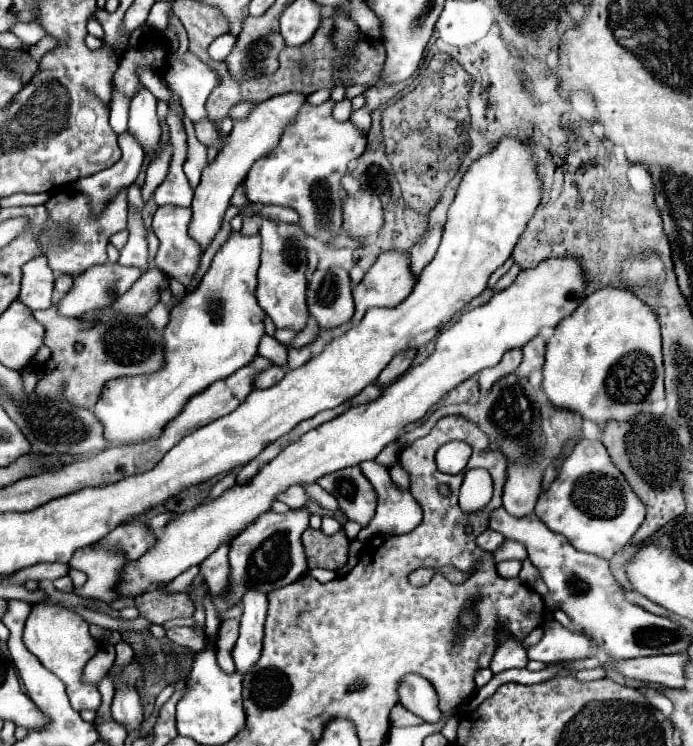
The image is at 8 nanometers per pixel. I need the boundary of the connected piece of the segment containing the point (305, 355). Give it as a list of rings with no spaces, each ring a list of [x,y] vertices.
[[[306,345],[306,347],[302,347],[302,349],[290,349],[290,351],[288,351],[288,371],[304,365],[310,357],[312,357],[310,345]]]

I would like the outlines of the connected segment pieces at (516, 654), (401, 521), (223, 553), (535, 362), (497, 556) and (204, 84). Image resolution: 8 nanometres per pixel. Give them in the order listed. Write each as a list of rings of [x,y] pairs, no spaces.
[[[500,629],[496,633],[496,651],[490,663],[490,671],[498,675],[512,667],[526,667],[526,663],[528,663],[528,657],[526,657],[526,649],[522,647],[522,641],[518,641],[516,637]]]
[[[364,461],[364,463],[360,463],[360,469],[366,475],[366,479],[372,483],[372,487],[376,489],[376,493],[378,493],[378,507],[376,507],[374,519],[370,521],[370,525],[366,529],[360,531],[358,539],[366,541],[368,537],[372,537],[376,533],[398,535],[398,533],[410,533],[412,529],[416,529],[420,525],[420,521],[422,521],[422,509],[420,509],[420,505],[416,503],[416,499],[410,493],[404,493],[404,491],[396,489],[396,485],[390,479],[388,469],[384,469],[382,465],[378,465],[376,461]]]
[[[222,543],[204,563],[200,563],[200,573],[206,579],[206,585],[214,593],[214,597],[228,593],[230,583],[230,563],[228,563],[230,543]]]
[[[534,337],[532,341],[528,341],[528,345],[522,347],[524,359],[520,363],[520,367],[516,369],[518,377],[528,377],[534,369],[544,365],[544,351],[546,351],[546,341],[542,337]]]
[[[506,539],[494,553],[494,563],[500,563],[500,561],[506,561],[506,559],[520,559],[524,561],[528,555],[526,555],[526,547],[518,541],[512,541],[512,539]]]
[[[172,51],[172,65],[164,75],[164,81],[168,89],[180,97],[184,113],[190,121],[212,121],[204,107],[212,89],[220,85],[220,75],[212,67],[202,63],[192,51],[186,51],[184,55]]]

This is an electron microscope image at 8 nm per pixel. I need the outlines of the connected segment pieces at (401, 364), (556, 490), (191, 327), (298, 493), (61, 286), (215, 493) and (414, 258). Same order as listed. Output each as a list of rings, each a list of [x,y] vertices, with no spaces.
[[[410,349],[410,351],[402,351],[402,353],[398,353],[398,355],[390,361],[390,365],[386,365],[386,369],[380,373],[378,381],[380,381],[382,385],[388,385],[388,383],[392,383],[394,379],[398,379],[398,377],[410,367],[414,355],[416,355],[416,349]]]
[[[582,439],[566,457],[558,479],[544,491],[534,511],[552,531],[562,533],[576,549],[610,559],[622,549],[646,517],[646,505],[612,463],[600,441]]]
[[[230,233],[228,241],[214,255],[212,265],[202,277],[200,287],[188,293],[186,299],[172,309],[170,323],[164,329],[164,365],[156,373],[122,377],[104,385],[94,413],[104,425],[104,439],[110,447],[136,445],[150,439],[158,439],[168,421],[172,421],[184,409],[190,397],[202,393],[214,381],[230,377],[234,371],[238,371],[254,359],[260,337],[264,335],[264,311],[260,309],[254,297],[260,251],[261,239],[258,235],[244,237],[242,233]]]
[[[292,485],[284,493],[280,493],[280,497],[276,497],[276,499],[282,501],[282,503],[286,503],[292,509],[298,509],[298,507],[306,507],[308,505],[308,495],[306,495],[306,491],[300,485]]]
[[[58,275],[56,277],[56,283],[54,283],[54,289],[60,293],[60,295],[66,295],[74,285],[74,279],[70,275]]]
[[[236,471],[230,473],[230,475],[226,475],[222,481],[218,481],[218,483],[212,487],[212,491],[210,491],[210,499],[220,497],[224,491],[228,491],[228,489],[234,485],[234,481],[236,481]]]
[[[434,227],[434,229],[428,231],[426,239],[422,239],[416,247],[410,249],[410,273],[414,277],[418,277],[422,273],[422,269],[436,255],[436,249],[440,245],[440,235],[442,235],[442,229],[440,227]]]

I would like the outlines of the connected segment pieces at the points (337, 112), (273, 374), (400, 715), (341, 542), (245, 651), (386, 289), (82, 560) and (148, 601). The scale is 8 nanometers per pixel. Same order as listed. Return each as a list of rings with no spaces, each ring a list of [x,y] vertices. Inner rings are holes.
[[[348,99],[338,101],[338,103],[334,105],[334,109],[332,109],[332,115],[334,115],[334,119],[336,119],[336,121],[348,121],[348,119],[350,119],[350,115],[352,115],[350,101],[348,101]]]
[[[272,367],[272,369],[268,369],[264,375],[258,375],[256,381],[254,381],[254,385],[256,385],[256,387],[276,385],[276,383],[284,377],[284,373],[286,373],[286,369],[282,369],[282,367]]]
[[[396,703],[390,713],[390,723],[392,723],[392,727],[410,727],[410,725],[418,723],[418,717],[414,713],[410,713],[408,709],[404,709],[400,703]]]
[[[306,529],[302,535],[302,543],[306,547],[310,569],[324,567],[324,569],[338,571],[348,561],[350,541],[344,529],[340,529],[334,535],[324,535],[320,529]]]
[[[248,589],[242,597],[242,605],[244,613],[240,619],[240,637],[232,649],[238,673],[246,673],[260,659],[268,599],[258,589]]]
[[[386,251],[386,253],[382,253],[376,259],[376,263],[368,269],[364,279],[358,285],[354,285],[354,289],[352,289],[352,295],[356,299],[356,313],[354,313],[354,317],[350,319],[350,323],[346,327],[360,323],[360,319],[364,317],[364,313],[370,307],[390,309],[390,307],[400,305],[410,295],[412,289],[414,289],[414,281],[412,281],[412,275],[408,273],[408,253],[404,253],[404,251]]]
[[[98,543],[80,549],[80,553],[72,557],[72,567],[84,571],[88,575],[88,581],[82,585],[82,589],[76,589],[74,593],[112,603],[120,597],[116,585],[120,583],[120,573],[124,565],[122,561],[124,557],[120,557],[120,553],[108,553],[108,549]]]
[[[154,589],[136,597],[136,609],[142,617],[146,617],[156,625],[164,625],[166,621],[176,617],[194,615],[194,605],[188,593],[166,593],[164,589]],[[158,617],[164,617],[164,619],[158,619]]]

